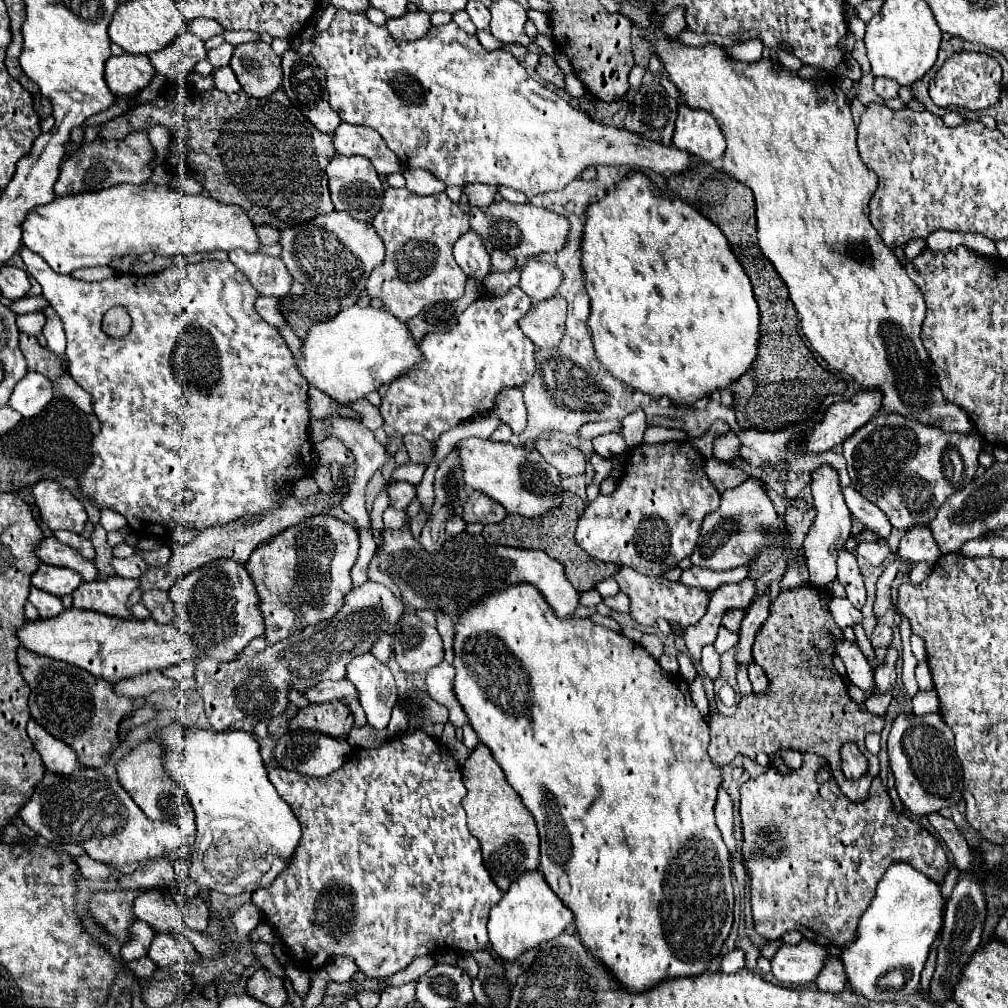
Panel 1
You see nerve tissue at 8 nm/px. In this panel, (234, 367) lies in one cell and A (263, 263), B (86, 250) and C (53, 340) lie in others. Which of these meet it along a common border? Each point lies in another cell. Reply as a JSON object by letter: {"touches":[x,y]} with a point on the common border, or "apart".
{"A":{"touches":[244,276]},"B":{"touches":[44,260]},"C":{"touches":[63,327]}}

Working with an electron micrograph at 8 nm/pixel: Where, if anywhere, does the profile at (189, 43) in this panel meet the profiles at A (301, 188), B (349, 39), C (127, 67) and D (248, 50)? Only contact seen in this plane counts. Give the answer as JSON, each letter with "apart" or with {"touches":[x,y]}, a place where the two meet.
{"A":{"touches":[177,79]},"B":"apart","C":{"touches":[151,65]},"D":"apart"}

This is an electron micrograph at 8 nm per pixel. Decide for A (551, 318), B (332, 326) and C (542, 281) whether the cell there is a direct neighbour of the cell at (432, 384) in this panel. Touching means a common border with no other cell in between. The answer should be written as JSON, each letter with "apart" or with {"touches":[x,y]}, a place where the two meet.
{"A":{"touches":[522,330]},"B":{"touches":[412,369]},"C":{"touches":[525,293]}}

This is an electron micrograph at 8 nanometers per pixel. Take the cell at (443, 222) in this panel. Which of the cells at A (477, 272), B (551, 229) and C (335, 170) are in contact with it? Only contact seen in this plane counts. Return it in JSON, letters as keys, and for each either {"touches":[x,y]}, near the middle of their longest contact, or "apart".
{"A":{"touches":[454,255]},"B":{"touches":[468,222]},"C":{"touches":[380,207]}}

